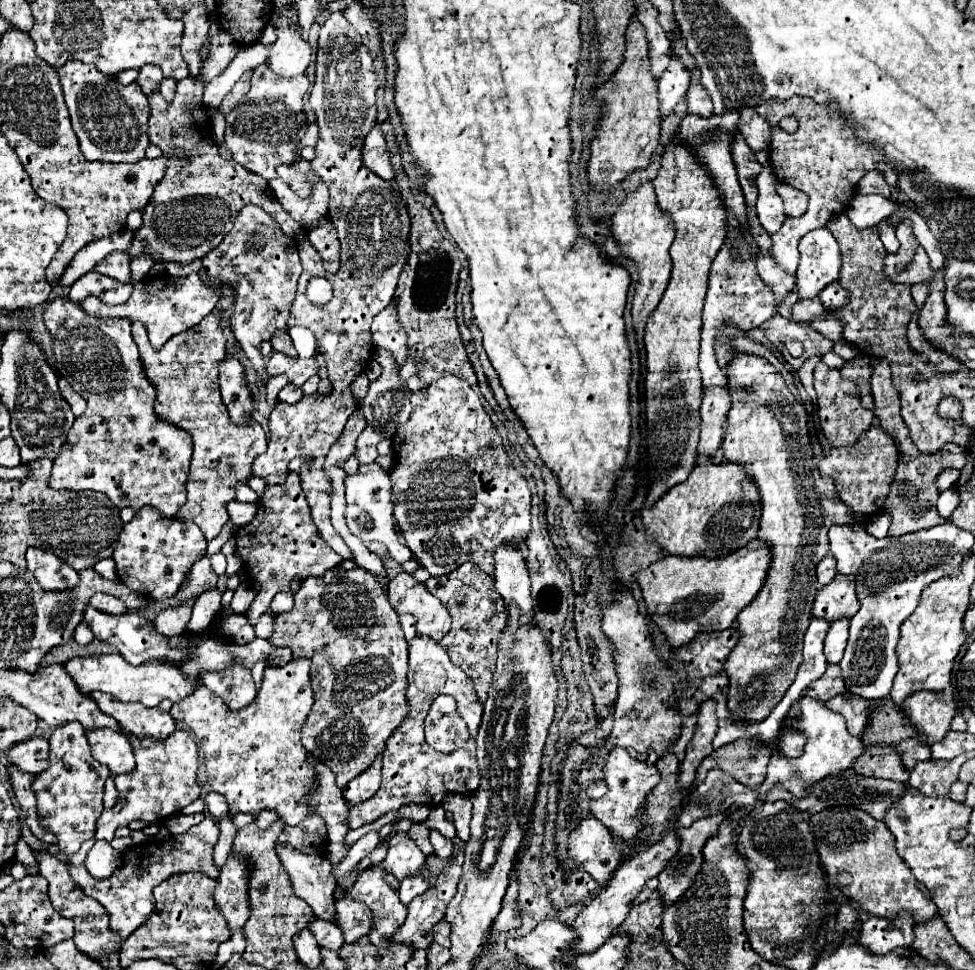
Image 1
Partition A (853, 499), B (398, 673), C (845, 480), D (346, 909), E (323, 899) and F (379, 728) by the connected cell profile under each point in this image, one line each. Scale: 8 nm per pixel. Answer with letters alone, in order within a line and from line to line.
A C
B F
D
E

